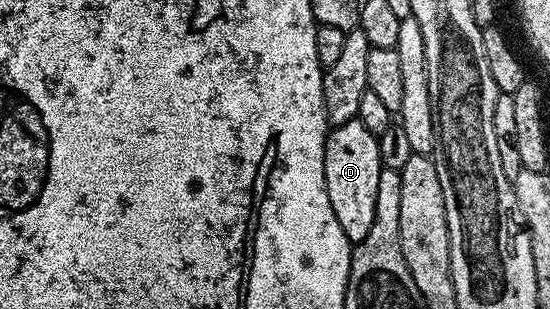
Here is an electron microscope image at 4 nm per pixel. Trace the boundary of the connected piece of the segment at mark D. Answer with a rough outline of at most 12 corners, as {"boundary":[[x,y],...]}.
{"boundary":[[355,118],[329,129],[328,202],[351,245],[376,218],[378,138]]}

